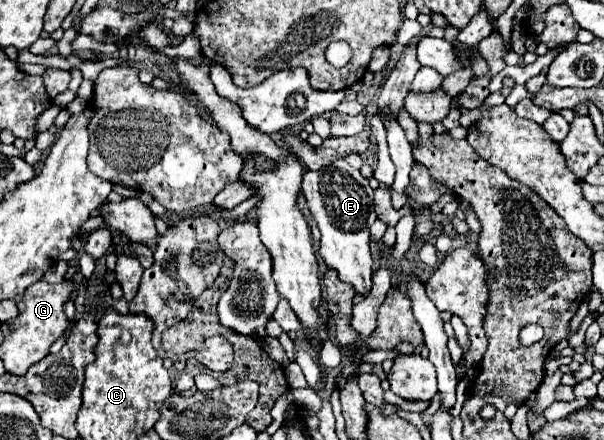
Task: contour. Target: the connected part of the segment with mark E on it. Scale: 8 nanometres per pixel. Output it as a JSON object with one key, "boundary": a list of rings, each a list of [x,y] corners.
{"boundary":[[[336,161],[318,171],[306,171],[302,193],[306,207],[314,217],[322,241],[320,255],[330,269],[336,269],[342,281],[350,281],[356,293],[364,293],[372,285],[372,255],[370,255],[370,225],[376,221],[374,189],[368,179],[346,161]]]}

